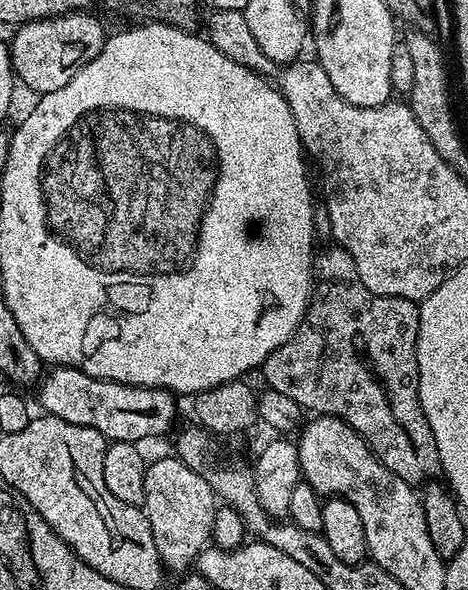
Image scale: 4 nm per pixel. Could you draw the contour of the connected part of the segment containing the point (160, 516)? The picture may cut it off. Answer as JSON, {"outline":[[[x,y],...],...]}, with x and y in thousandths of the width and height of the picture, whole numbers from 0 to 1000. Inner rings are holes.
{"outline":[[[361,773],[314,785],[303,863],[316,875],[321,902],[329,902],[329,922],[338,922],[338,942],[353,968],[400,968],[455,917],[453,897],[464,859],[462,836],[449,827],[444,815],[415,800],[415,793],[406,793],[387,776]]]}

